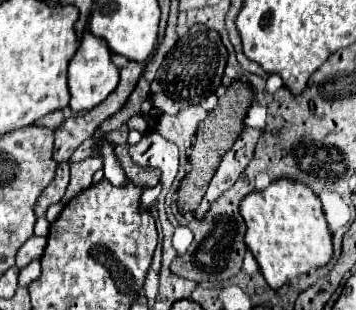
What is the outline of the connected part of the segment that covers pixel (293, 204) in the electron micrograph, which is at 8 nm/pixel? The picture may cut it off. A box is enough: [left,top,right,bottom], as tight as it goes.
[239,180,333,290]

